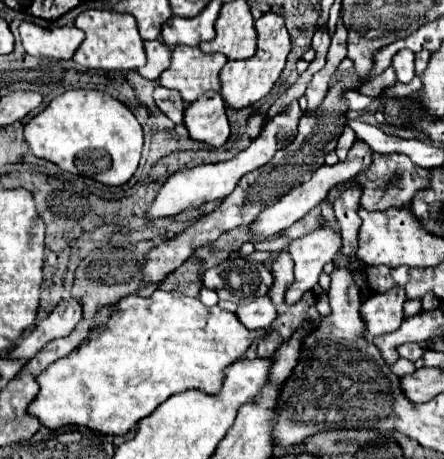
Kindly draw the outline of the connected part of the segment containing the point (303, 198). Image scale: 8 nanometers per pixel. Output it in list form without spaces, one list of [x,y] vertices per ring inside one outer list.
[[[356,141],[354,147],[348,151],[348,159],[346,159],[346,161],[340,161],[340,163],[336,163],[336,165],[332,165],[332,167],[322,165],[318,171],[314,171],[314,175],[312,175],[310,181],[306,181],[306,183],[294,187],[288,195],[284,195],[282,199],[278,199],[274,205],[266,207],[266,209],[250,223],[250,233],[252,233],[252,235],[262,235],[264,239],[282,233],[284,229],[288,229],[290,225],[294,225],[298,219],[302,219],[310,209],[314,209],[314,207],[328,195],[328,191],[330,191],[332,187],[336,187],[336,185],[340,185],[340,183],[346,183],[346,181],[350,181],[352,177],[356,177],[358,173],[366,171],[370,161],[372,161],[372,149],[370,149],[364,141]]]

